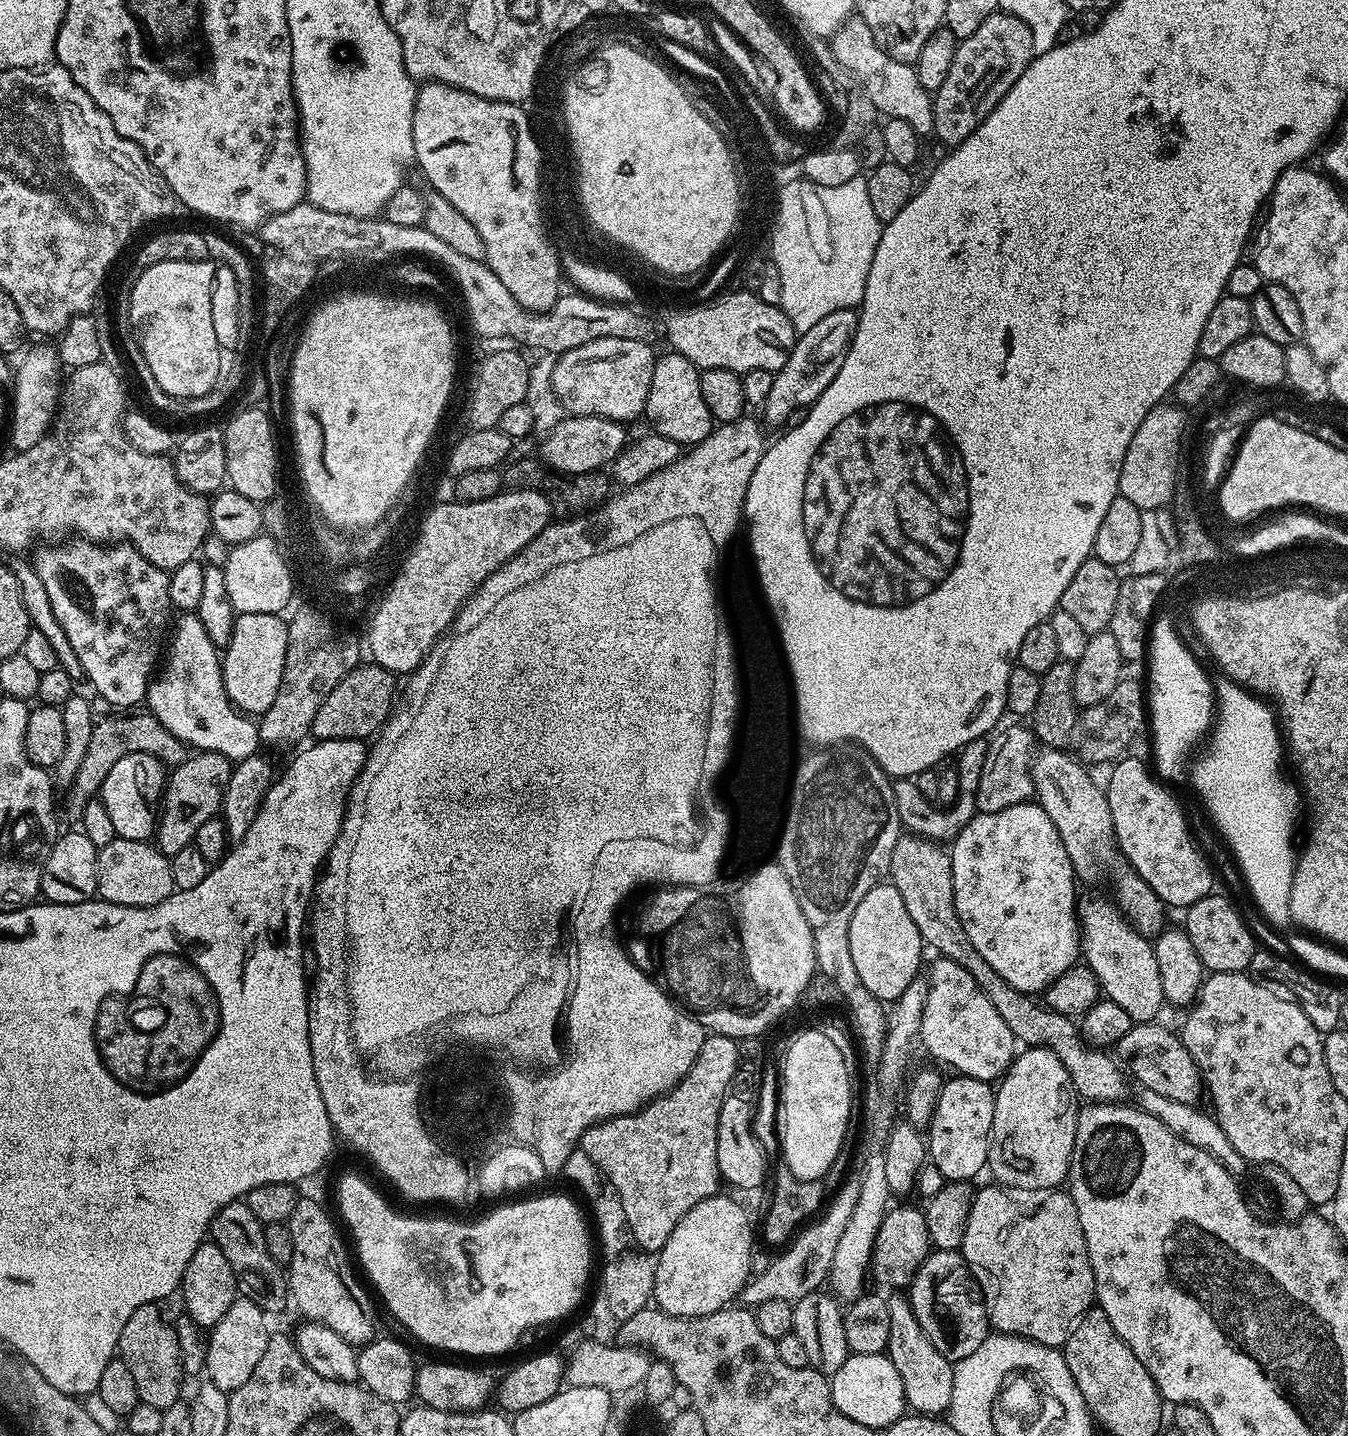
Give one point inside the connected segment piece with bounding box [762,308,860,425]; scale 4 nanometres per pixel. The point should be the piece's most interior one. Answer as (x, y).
(819, 352)

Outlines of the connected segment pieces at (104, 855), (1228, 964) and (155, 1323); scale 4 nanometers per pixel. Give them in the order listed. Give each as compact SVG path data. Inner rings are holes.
M112 840L96 853L98 858L98 882L96 896L107 904L145 908L162 902L171 896L172 861L163 856L158 848L142 840Z
M1216 895L1204 896L1186 909L1182 921L1184 933L1190 938L1194 951L1209 973L1247 973L1256 953L1258 941L1252 937L1252 932L1248 929L1247 922L1240 917L1239 910L1226 897Z
M143 1304L126 1318L126 1326L122 1326L119 1359L126 1362L130 1375L134 1377L134 1386L138 1386L140 1402L161 1409L173 1406L181 1399L180 1380L185 1379L184 1367L180 1365L180 1350L176 1329L171 1323L164 1321L156 1304Z

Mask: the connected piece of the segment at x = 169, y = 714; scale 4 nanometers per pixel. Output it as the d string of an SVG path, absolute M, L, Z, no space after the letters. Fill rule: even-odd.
M184 614L179 619L172 645L168 648L164 673L161 676L159 673L148 685L147 711L186 746L192 747L193 744L193 749L217 752L233 762L257 755L261 747L260 729L228 699L218 646L206 634L206 626L202 626L195 614Z

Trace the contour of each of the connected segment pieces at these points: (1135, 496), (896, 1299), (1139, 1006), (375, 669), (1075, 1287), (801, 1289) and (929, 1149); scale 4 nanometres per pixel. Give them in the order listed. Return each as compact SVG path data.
M1175 403L1157 404L1154 410L1150 410L1150 414L1146 414L1146 418L1142 418L1142 426L1138 426L1134 438L1130 438L1130 446L1126 446L1118 492L1142 510L1160 510L1164 503L1165 506L1173 499L1177 479L1172 475L1172 467L1177 436L1186 431L1184 415L1185 409Z
M892 1294L887 1297L887 1301L890 1310L890 1342L886 1354L890 1362L894 1362L894 1370L898 1370L898 1375L902 1377L902 1390L907 1407L922 1416L939 1417L947 1413L950 1406L954 1386L953 1361L934 1350L934 1342L926 1338L922 1326L918 1326L918 1318L914 1318L914 1310L907 1295Z
M1111 899L1092 900L1078 912L1080 946L1083 963L1096 975L1101 993L1107 999L1118 1002L1126 1014L1137 1024L1151 1024L1157 1019L1160 1007L1166 1001L1162 990L1162 974L1158 970L1158 958L1153 941L1138 934Z
M375 662L356 665L343 676L319 707L318 714L312 719L311 735L319 740L364 740L368 735L375 735L391 715L395 680L395 673Z
M1003 1186L991 1187L981 1192L979 1189L972 1197L962 1249L964 1261L984 1295L989 1325L1006 1336L1021 1336L1042 1346L1063 1349L1072 1327L1087 1308L1093 1307L1096 1298L1094 1270L1082 1234L1082 1222L1078 1222L1078 1210L1064 1190L1017 1191L1013 1195Z
M854 1178L845 1188L838 1189L836 1197L833 1200L831 1197L822 1215L813 1219L797 1233L791 1244L784 1250L786 1252L771 1259L766 1270L749 1279L741 1292L741 1303L752 1308L771 1299L795 1303L806 1294L817 1291L823 1285L821 1283L823 1281L825 1283L831 1275L835 1247L838 1246L838 1241L846 1230L846 1224L854 1213L854 1206L858 1203L859 1188L860 1180Z
M953 1075L945 1079L932 1123L926 1129L926 1152L930 1163L942 1170L945 1181L971 1181L988 1162L988 1139L994 1122L993 1085L987 1080L975 1080L969 1076Z

